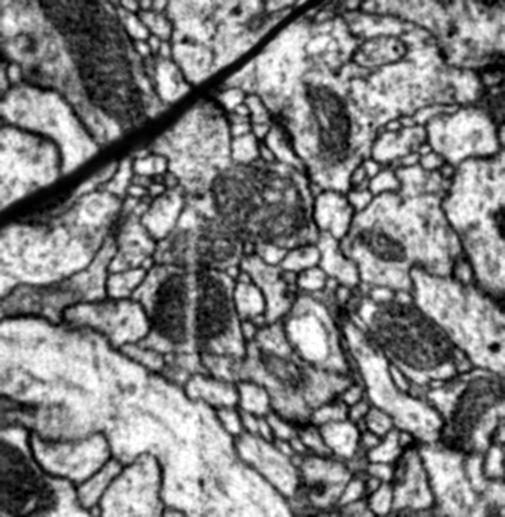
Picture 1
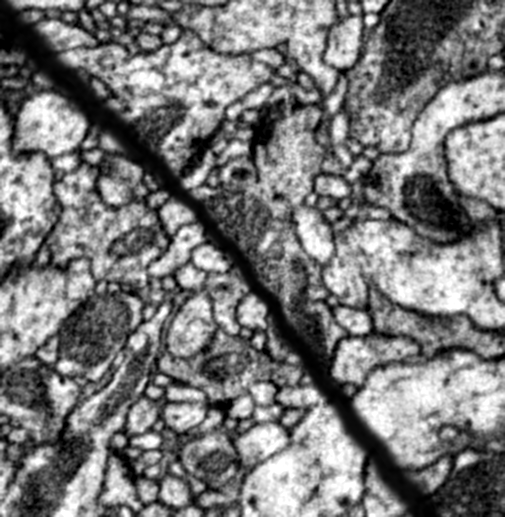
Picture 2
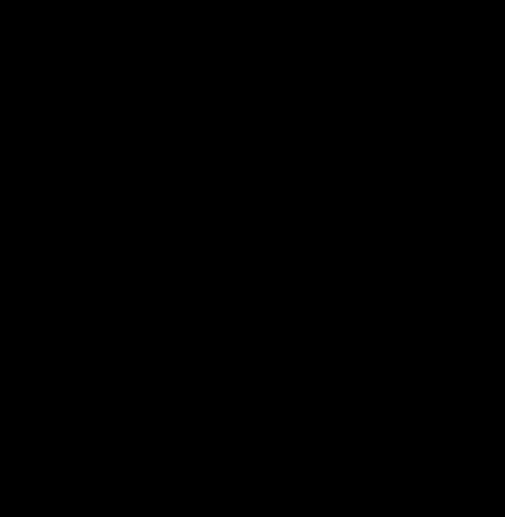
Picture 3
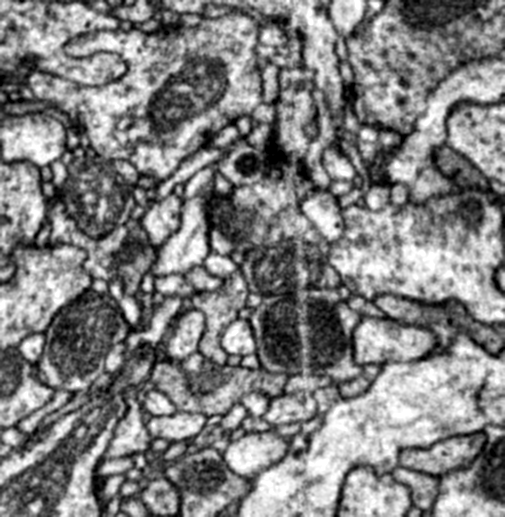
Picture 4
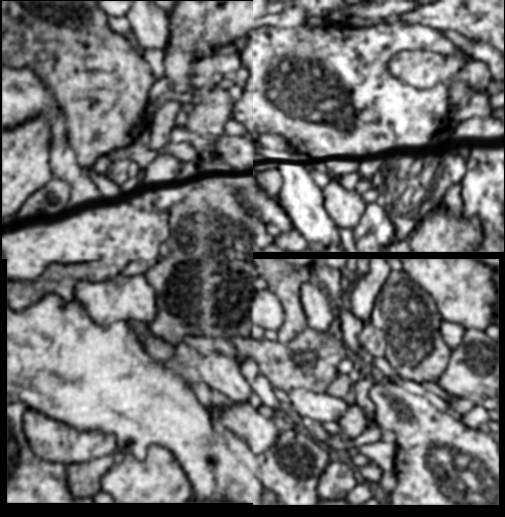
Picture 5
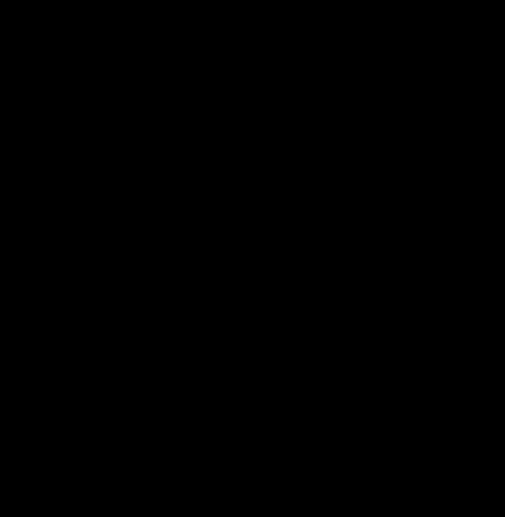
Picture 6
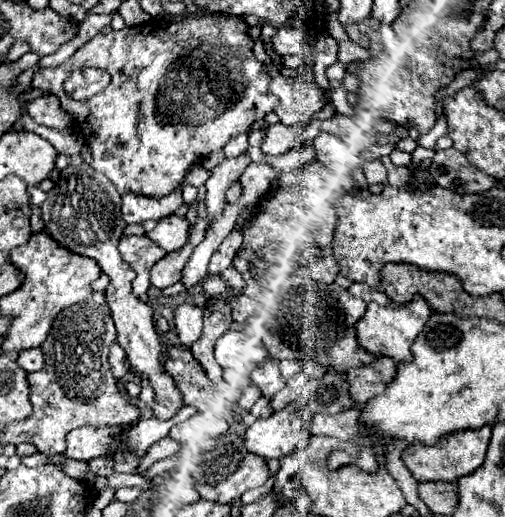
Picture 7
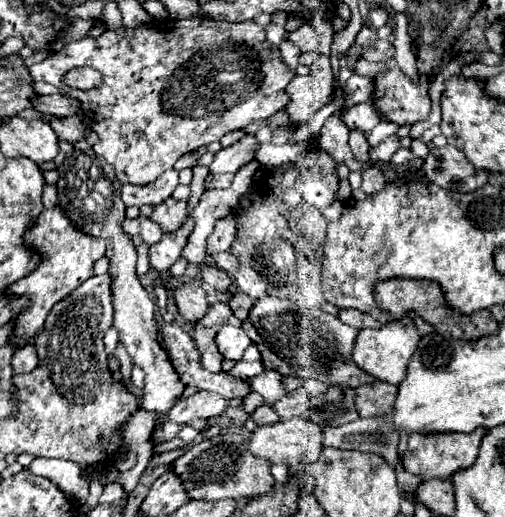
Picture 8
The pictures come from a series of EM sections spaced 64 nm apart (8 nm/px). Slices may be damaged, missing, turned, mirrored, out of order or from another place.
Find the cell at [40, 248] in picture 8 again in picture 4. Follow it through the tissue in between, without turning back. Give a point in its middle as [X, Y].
[48, 277]

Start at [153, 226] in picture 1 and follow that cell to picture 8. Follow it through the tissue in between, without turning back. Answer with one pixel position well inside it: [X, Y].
[318, 178]

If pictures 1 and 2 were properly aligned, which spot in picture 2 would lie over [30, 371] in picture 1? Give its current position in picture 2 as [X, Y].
[450, 403]

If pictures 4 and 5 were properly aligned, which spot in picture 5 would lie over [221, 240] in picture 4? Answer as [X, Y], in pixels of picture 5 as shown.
[284, 220]

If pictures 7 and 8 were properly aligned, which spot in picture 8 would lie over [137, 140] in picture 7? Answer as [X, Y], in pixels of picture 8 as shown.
[139, 130]

